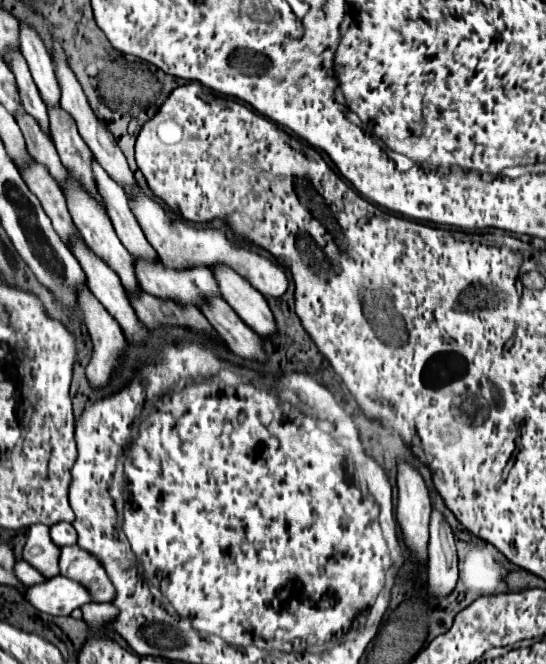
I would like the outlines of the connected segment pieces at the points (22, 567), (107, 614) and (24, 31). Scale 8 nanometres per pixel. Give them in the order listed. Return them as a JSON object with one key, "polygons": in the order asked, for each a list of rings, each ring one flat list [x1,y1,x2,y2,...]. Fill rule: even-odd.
{"polygons":[[[18,560,18,562,14,564,14,574,16,574,16,578,18,578,24,586,32,586,32,584,44,582,44,576,42,576,36,568,32,568,28,562,24,562,24,560]],[[88,602,82,606,84,612,84,620,88,624,104,624,108,622,112,616,116,616,116,608,112,604,96,604,96,602]],[[20,22,20,50,28,62,28,68,40,90,42,100,50,106,56,106,60,100,60,88,54,78,52,58,46,50,42,38,28,22]]]}

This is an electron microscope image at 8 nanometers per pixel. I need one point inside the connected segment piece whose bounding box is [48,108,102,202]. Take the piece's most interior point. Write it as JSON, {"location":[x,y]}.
{"location":[74,154]}

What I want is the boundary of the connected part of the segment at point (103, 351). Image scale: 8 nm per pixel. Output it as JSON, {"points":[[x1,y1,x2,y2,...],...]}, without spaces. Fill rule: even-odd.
{"points":[[80,284,78,290,76,290,76,298,78,298,78,310,82,314,82,320,84,320,86,328,88,328,90,338,92,338,92,344,94,344,94,354,92,354,92,360,90,360,90,364,86,368,86,376,88,376,88,380,90,380,90,384,94,388,102,388,108,382,108,376,110,376,110,372,114,370,114,366,118,362,118,356,126,348,126,338,122,334,120,324,116,324,116,320,100,304,100,300,96,300,96,296,92,296,92,292,88,290,88,286]]}

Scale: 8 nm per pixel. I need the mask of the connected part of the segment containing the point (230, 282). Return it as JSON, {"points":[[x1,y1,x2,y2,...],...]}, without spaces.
{"points":[[226,264,212,266,212,274,222,298,256,334,270,336,276,332,274,316,266,304,266,298,244,276,240,276]]}

